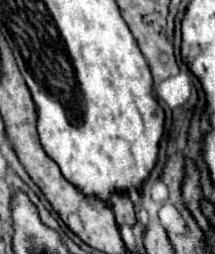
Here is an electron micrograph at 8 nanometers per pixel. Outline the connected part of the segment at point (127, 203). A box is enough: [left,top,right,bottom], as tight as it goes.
[111,196,137,228]

